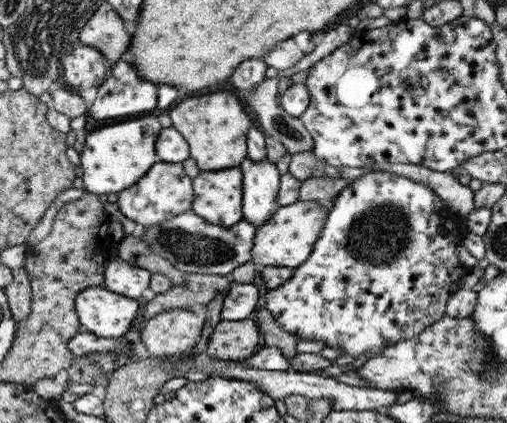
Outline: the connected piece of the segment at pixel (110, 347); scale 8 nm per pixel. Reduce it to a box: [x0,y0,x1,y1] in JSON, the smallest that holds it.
[67,331,141,361]

